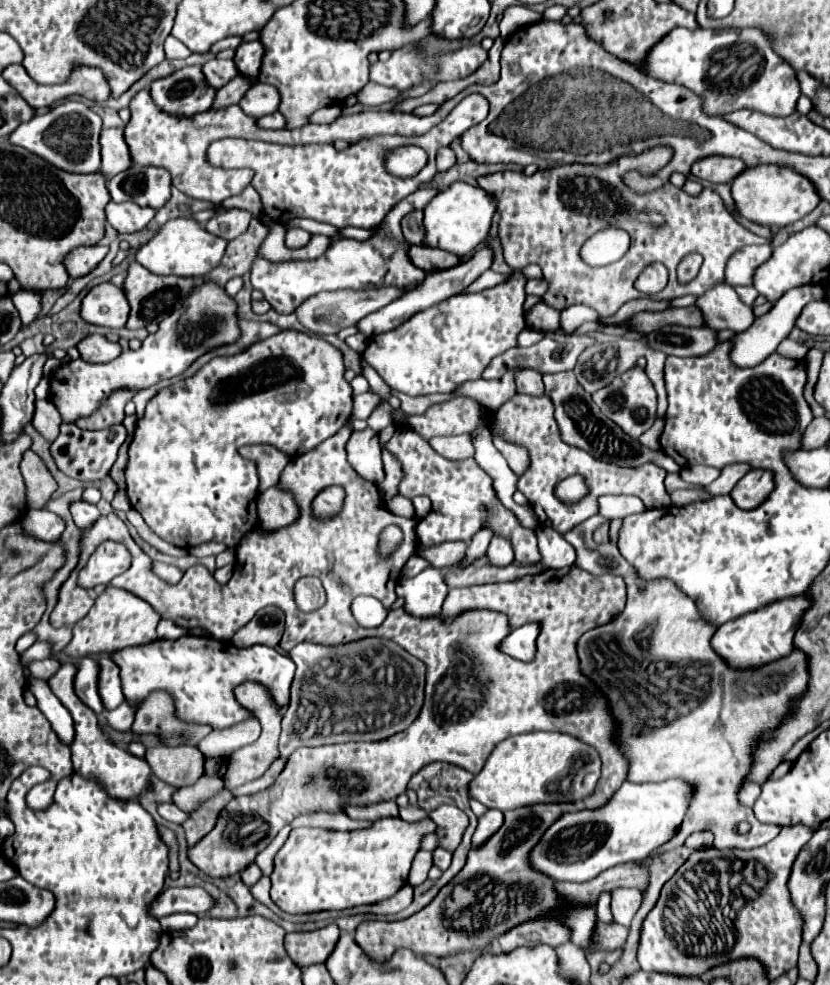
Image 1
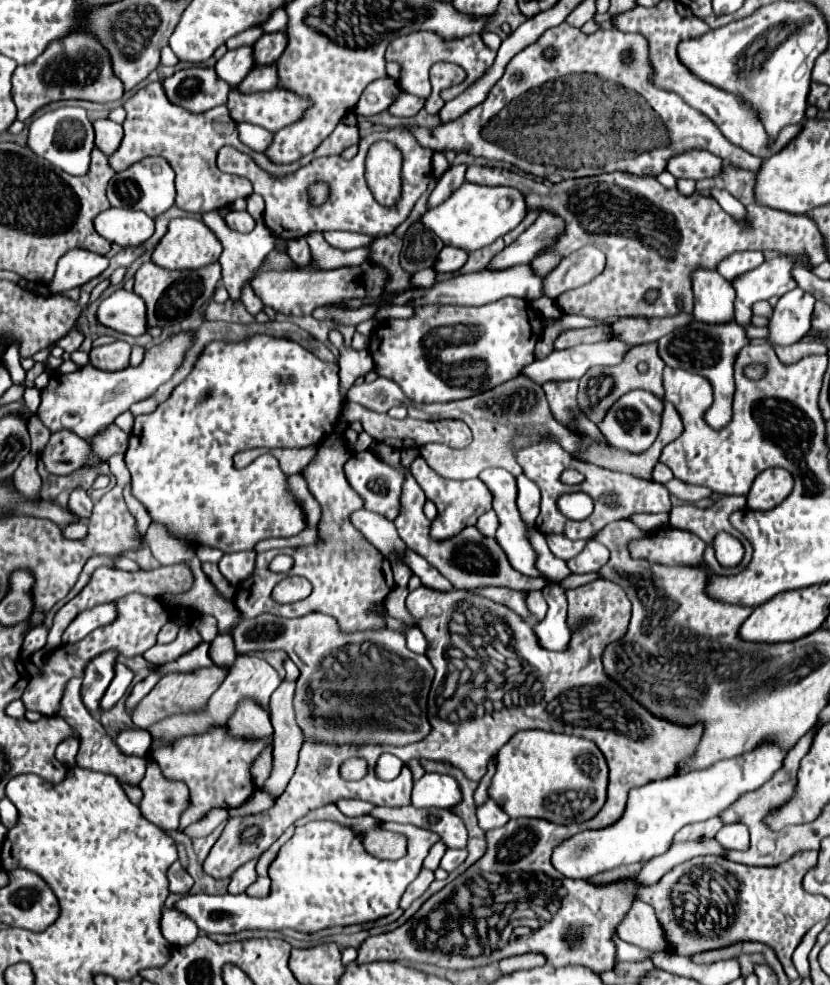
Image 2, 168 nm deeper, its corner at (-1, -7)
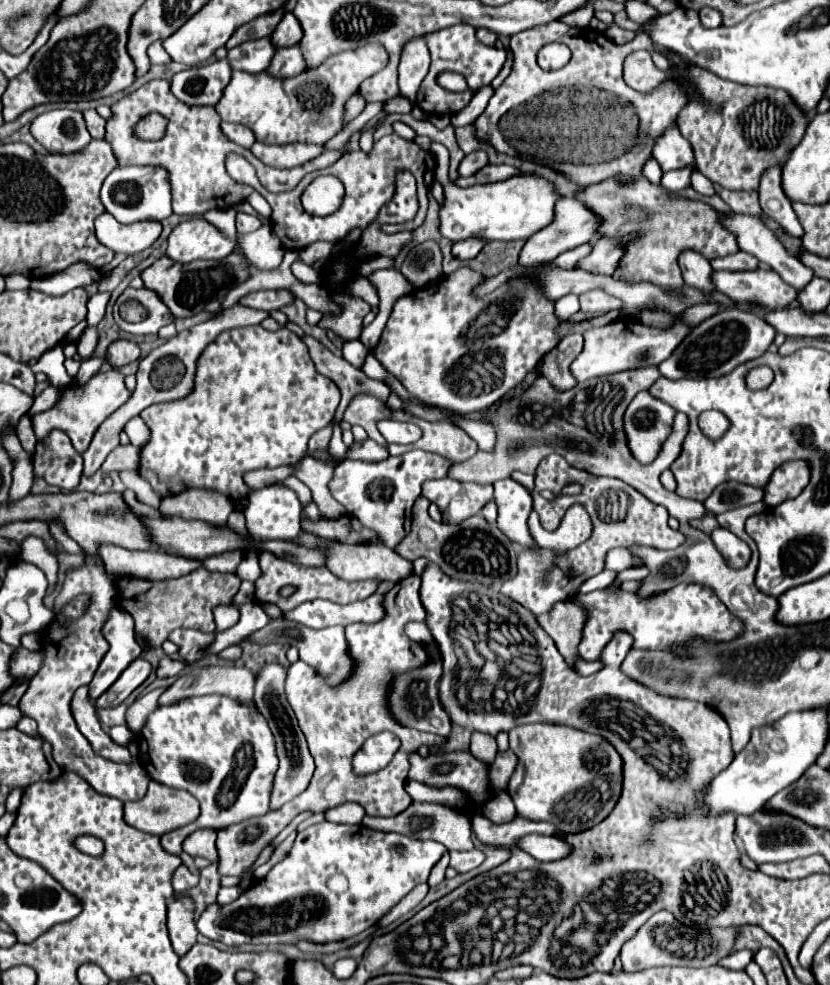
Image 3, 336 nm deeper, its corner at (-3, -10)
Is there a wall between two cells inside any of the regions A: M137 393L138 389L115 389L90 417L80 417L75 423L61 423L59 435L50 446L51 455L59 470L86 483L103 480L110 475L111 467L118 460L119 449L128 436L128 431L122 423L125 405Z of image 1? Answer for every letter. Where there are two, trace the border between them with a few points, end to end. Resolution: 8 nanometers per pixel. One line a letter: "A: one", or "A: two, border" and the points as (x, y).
A: two, border (73, 423), (82, 429), (101, 429), (117, 422), (121, 423)

